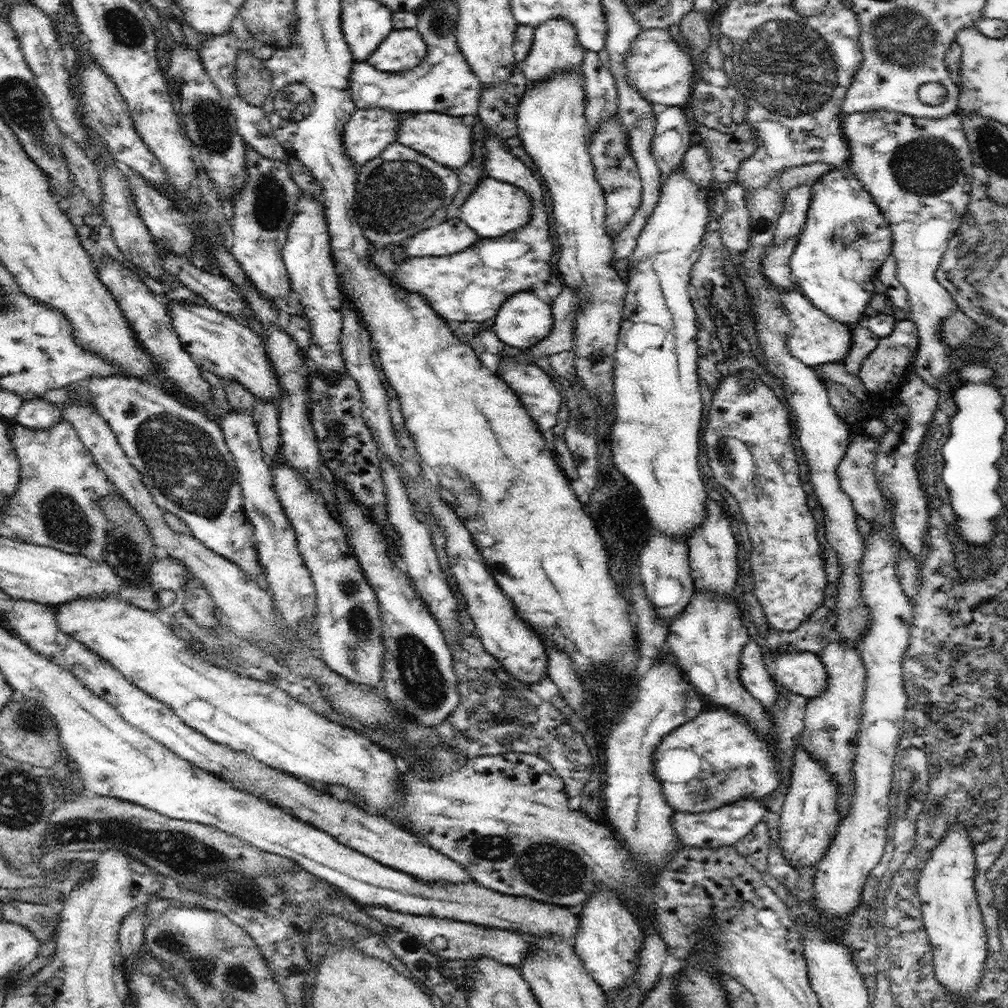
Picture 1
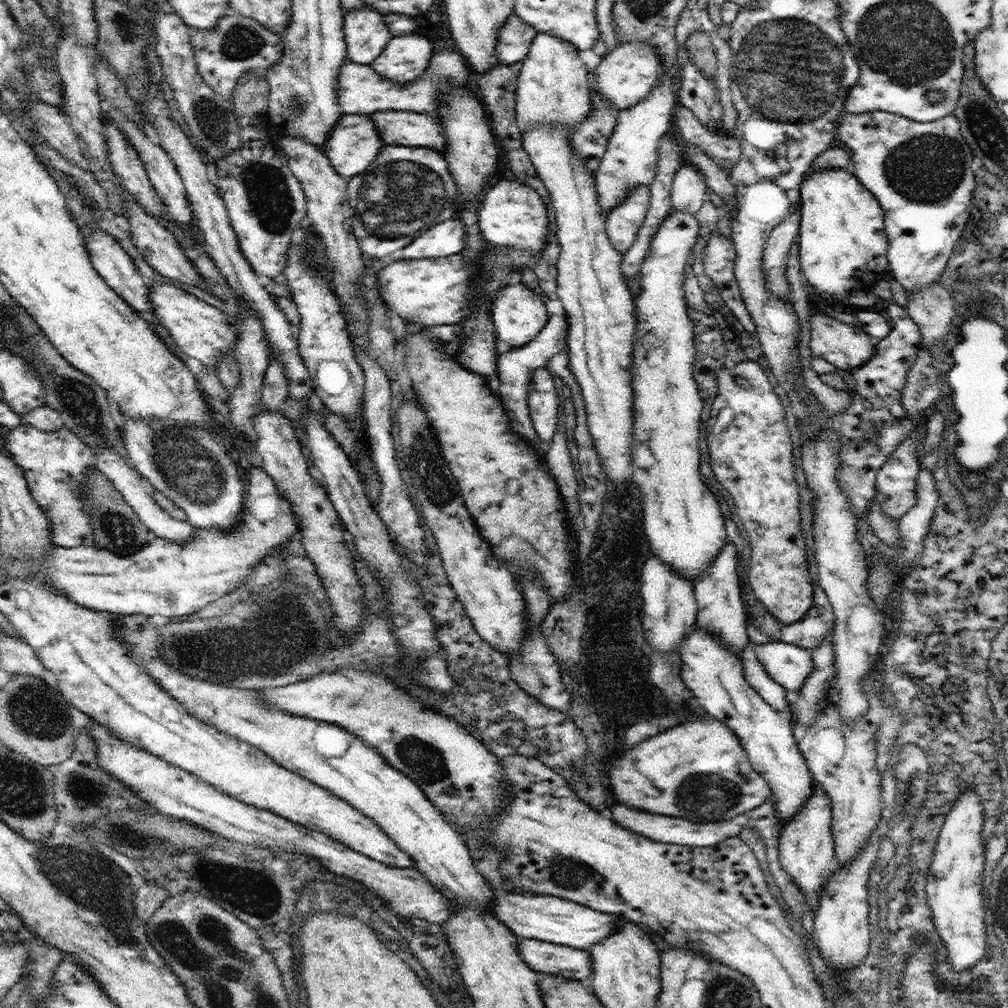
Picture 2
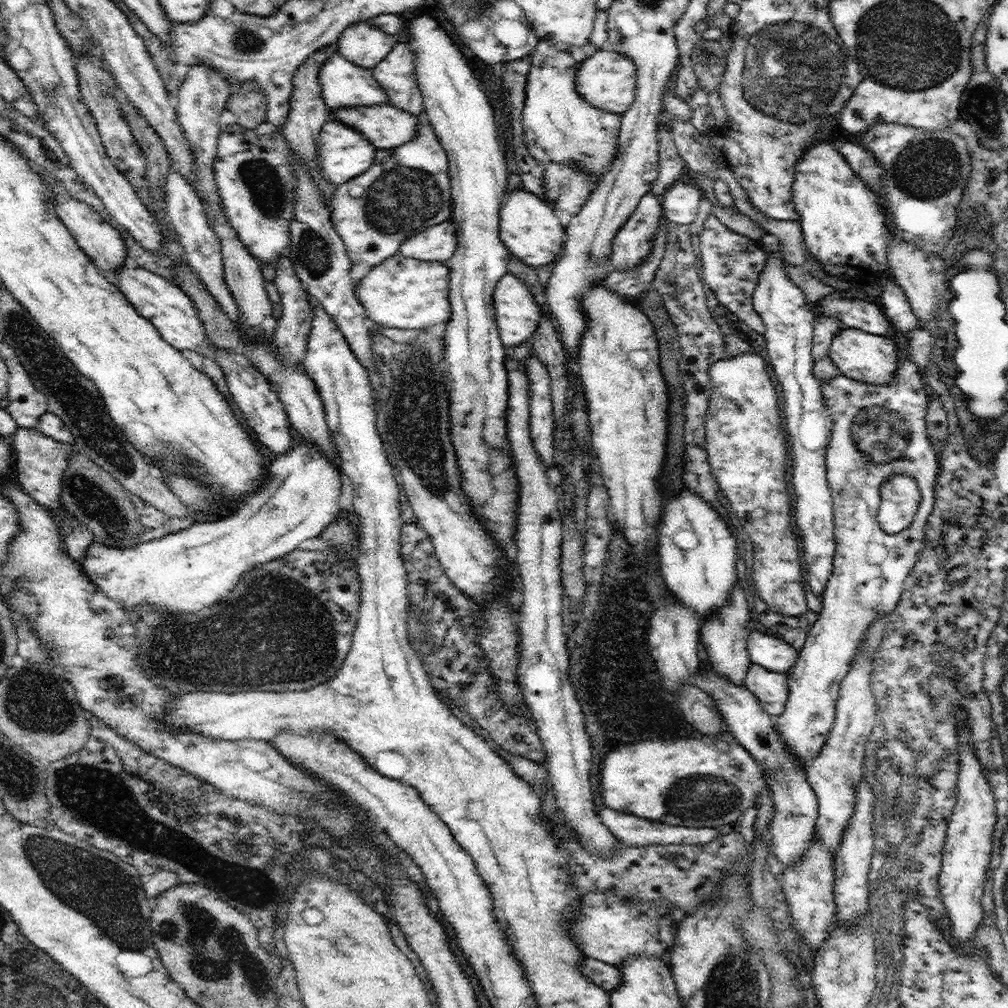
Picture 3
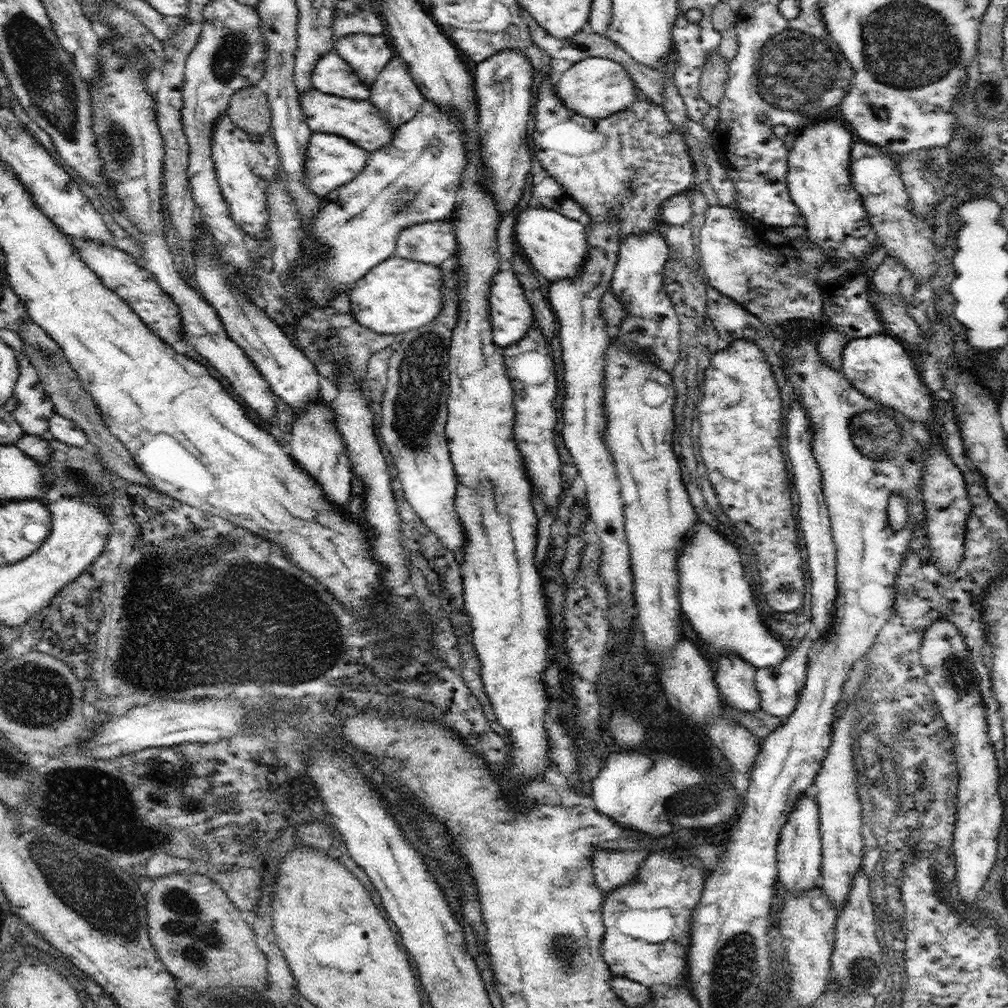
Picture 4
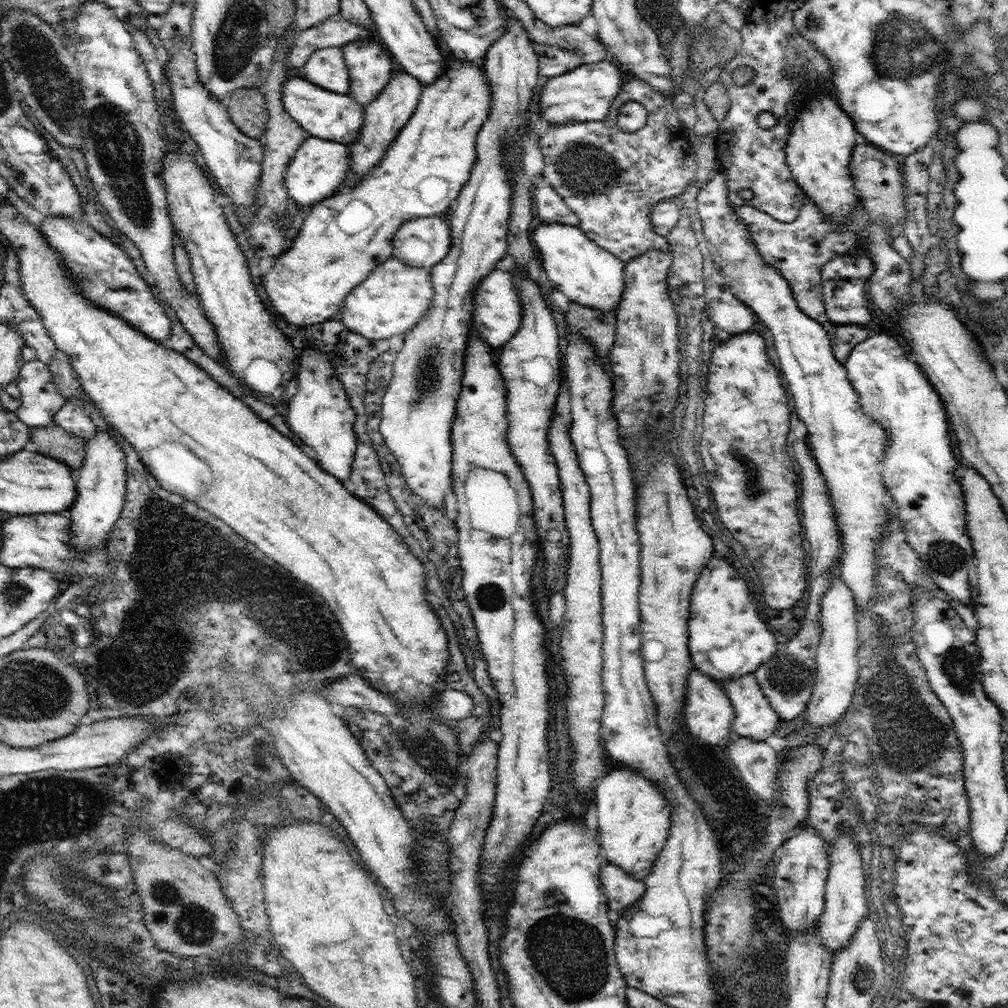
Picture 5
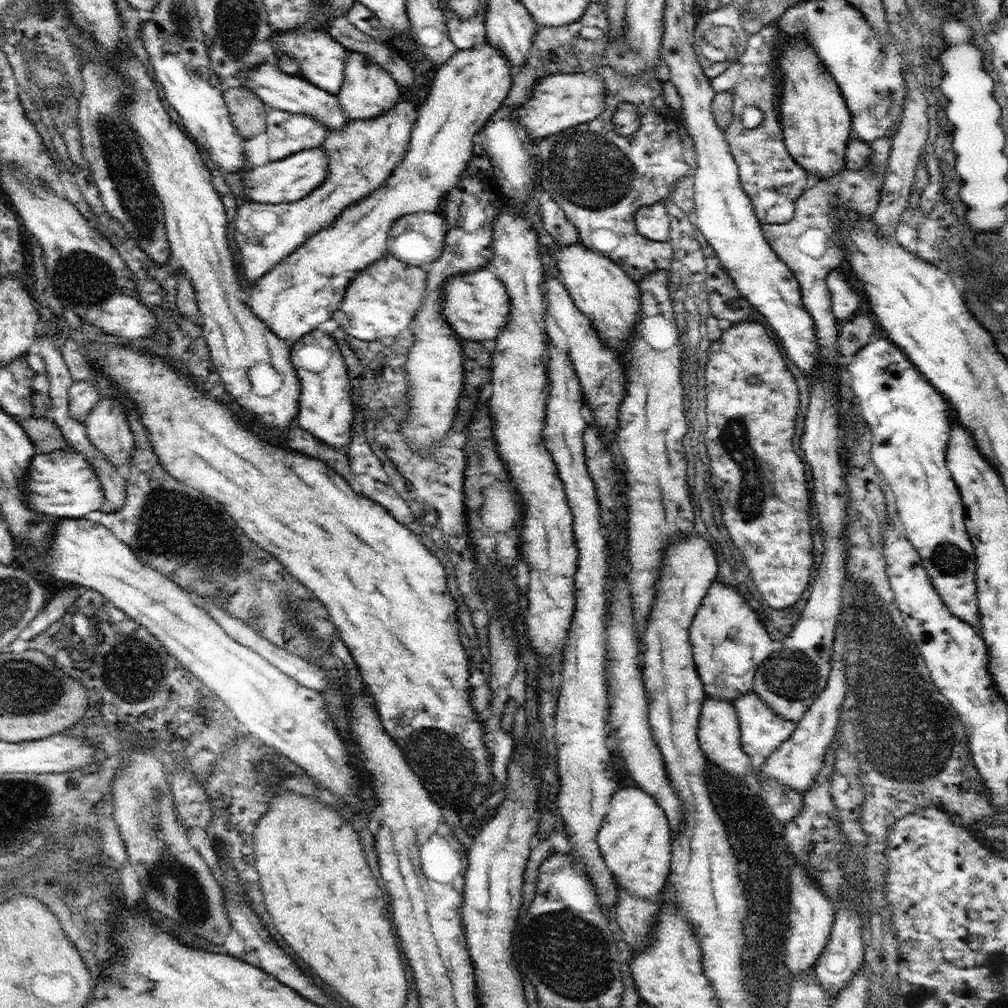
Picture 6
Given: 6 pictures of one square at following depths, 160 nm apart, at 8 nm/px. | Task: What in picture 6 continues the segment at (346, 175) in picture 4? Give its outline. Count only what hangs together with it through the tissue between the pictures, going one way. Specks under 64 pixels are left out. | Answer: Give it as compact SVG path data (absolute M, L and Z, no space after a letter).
M323 143L316 148L308 148L288 155L282 160L268 161L256 165L245 174L243 189L247 199L264 204L291 203L302 200L307 194L318 188L327 177L328 156Z

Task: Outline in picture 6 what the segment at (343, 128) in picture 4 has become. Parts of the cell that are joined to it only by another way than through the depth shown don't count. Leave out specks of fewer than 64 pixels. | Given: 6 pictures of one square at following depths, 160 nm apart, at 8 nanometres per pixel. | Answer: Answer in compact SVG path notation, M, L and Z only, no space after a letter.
M264 63L259 67L251 68L251 71L247 72L247 81L244 86L253 90L264 102L264 105L272 109L300 113L318 119L325 124L327 136L344 128L350 122L347 114L344 114L344 111L340 109L340 102L336 95L318 88L302 76L286 74L277 63Z

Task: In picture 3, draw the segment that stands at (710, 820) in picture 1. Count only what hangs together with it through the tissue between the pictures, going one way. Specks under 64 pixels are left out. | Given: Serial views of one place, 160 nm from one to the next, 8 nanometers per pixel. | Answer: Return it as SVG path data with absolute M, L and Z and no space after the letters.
M605 805L598 809L600 821L619 840L628 846L646 847L648 844L708 844L718 838L716 828L689 828L668 825L630 815Z

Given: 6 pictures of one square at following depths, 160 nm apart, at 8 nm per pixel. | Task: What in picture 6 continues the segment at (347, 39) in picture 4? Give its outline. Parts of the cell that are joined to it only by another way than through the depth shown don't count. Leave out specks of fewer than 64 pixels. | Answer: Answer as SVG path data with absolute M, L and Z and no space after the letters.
M356 51L348 53L345 63L344 80L341 89L335 94L340 102L340 109L347 114L350 121L368 120L385 114L401 100L403 90L390 74L376 64L368 55Z

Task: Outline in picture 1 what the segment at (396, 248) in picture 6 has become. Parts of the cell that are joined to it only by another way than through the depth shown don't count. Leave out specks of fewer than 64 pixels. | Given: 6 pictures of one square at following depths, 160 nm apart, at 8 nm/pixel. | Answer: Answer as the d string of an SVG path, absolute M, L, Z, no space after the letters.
M460 217L446 220L436 228L417 232L414 238L406 240L408 246L402 246L402 252L408 257L446 256L476 244L482 239Z

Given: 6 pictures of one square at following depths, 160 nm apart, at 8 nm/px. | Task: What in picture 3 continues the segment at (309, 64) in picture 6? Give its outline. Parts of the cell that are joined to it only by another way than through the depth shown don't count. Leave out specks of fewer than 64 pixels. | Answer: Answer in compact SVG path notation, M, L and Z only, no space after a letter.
M336 52L326 59L319 72L321 93L326 107L330 111L330 118L335 116L335 112L344 108L378 106L378 104L390 104L384 89L379 86L373 75L372 69L362 68L354 64L351 60L344 58Z

